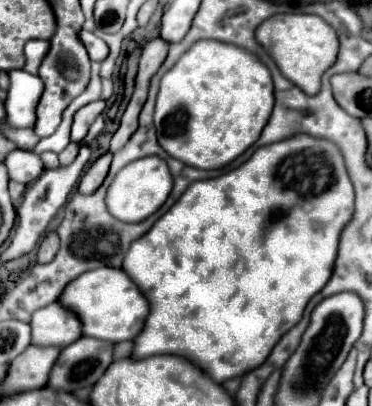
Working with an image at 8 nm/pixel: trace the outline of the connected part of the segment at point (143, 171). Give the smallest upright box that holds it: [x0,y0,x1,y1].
[105,157,173,223]

